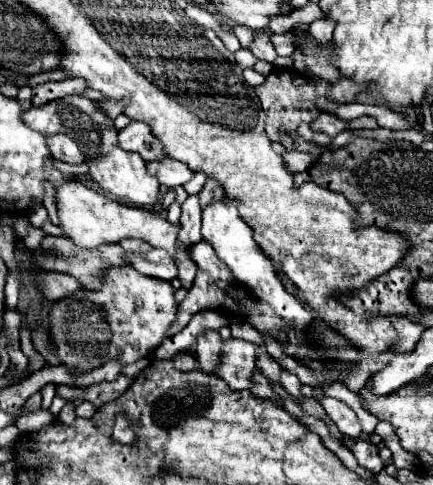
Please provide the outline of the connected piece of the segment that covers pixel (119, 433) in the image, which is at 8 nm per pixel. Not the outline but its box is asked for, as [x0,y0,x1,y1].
[113,414,135,444]

